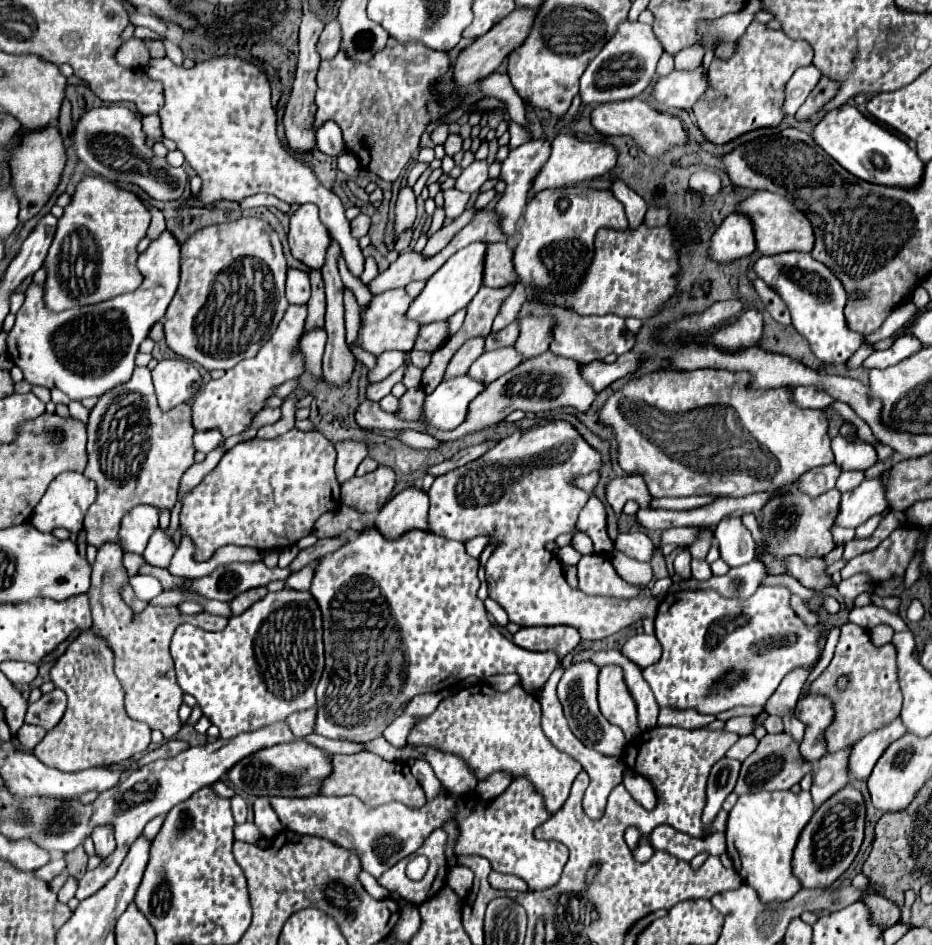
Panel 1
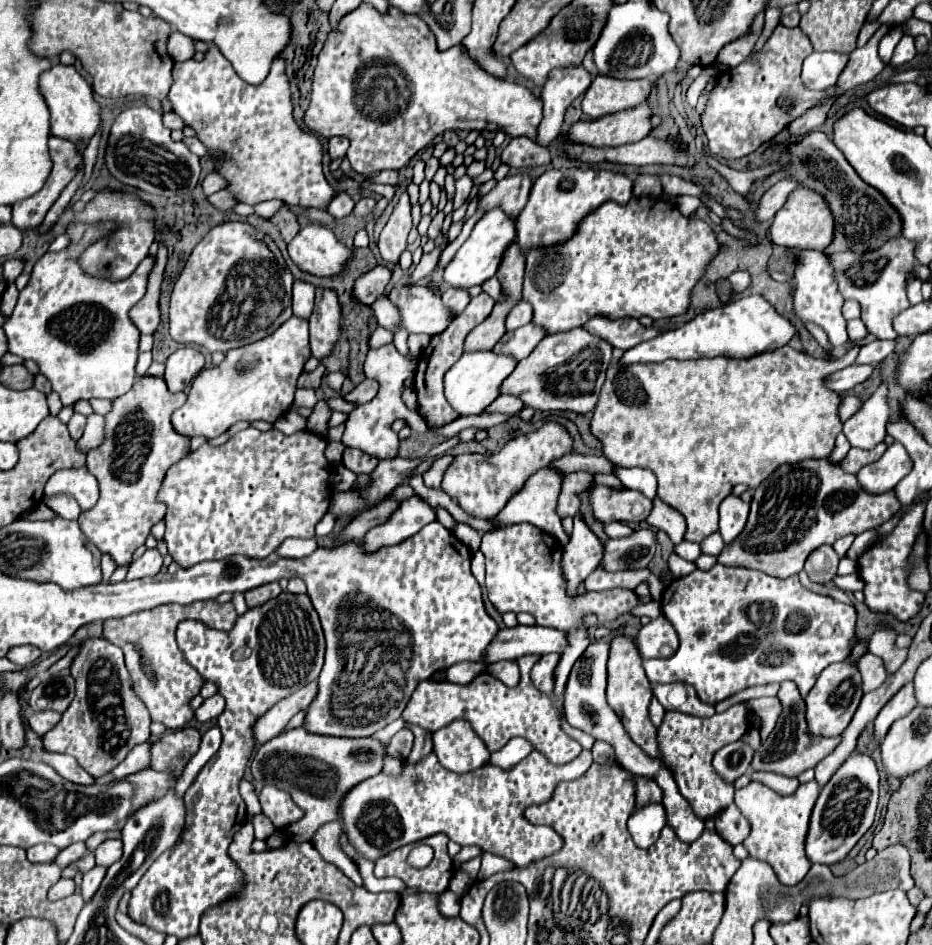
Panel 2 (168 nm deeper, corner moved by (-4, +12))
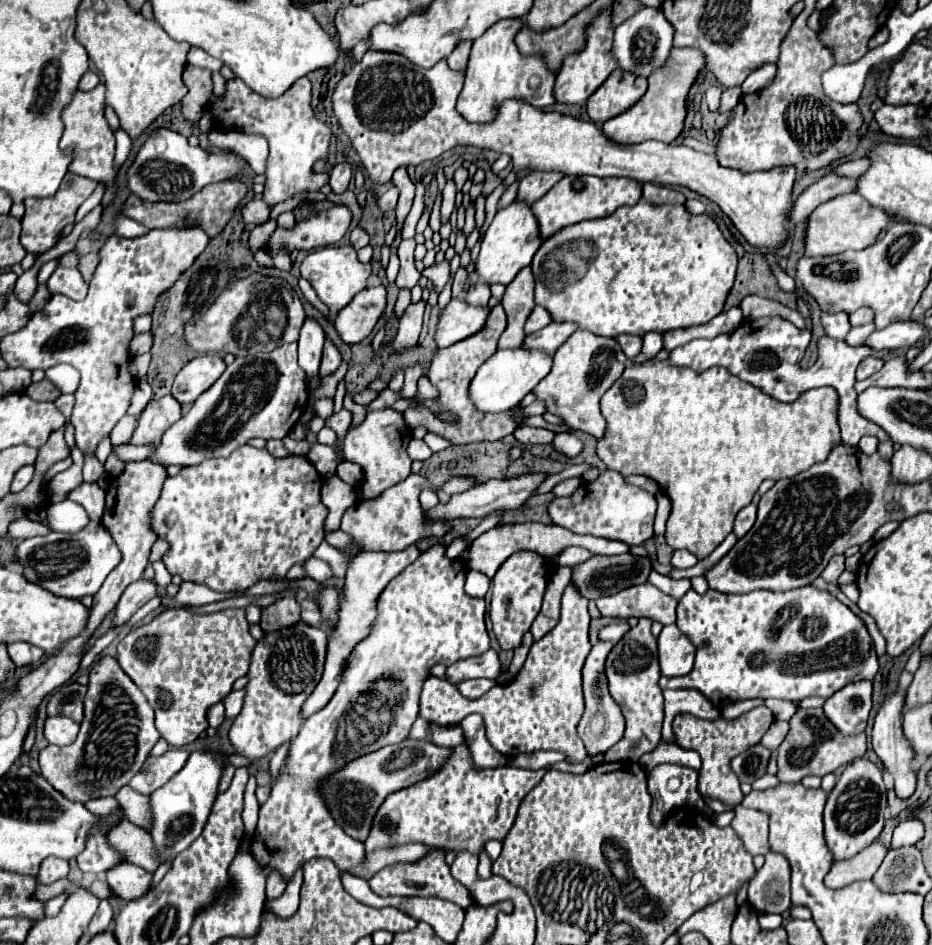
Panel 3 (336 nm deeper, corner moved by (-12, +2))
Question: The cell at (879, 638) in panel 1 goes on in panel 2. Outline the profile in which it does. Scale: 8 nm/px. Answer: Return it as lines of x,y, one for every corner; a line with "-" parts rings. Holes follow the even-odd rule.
870,637
855,645
847,661
828,665
828,669
824,669
820,673
820,677
816,679
816,685
812,687
812,691
806,695
806,699
804,699
806,701
806,721
808,721
808,731
812,735
836,737
848,727
848,723
860,703
860,697
862,697
860,673
856,671
854,663
868,649
868,643
870,643

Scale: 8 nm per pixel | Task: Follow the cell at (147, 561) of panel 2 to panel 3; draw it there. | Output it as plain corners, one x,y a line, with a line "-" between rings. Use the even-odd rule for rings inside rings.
136,581
132,583
124,595
120,597
116,609
114,609
114,617
112,617
112,629
124,625
144,603
148,603
152,597
156,595
156,583
154,581

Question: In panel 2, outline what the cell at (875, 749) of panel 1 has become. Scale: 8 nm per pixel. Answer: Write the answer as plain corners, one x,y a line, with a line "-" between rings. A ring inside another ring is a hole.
908,683
908,685
904,685
904,687
896,693
896,697
892,697
892,699
882,707
882,711
878,713
878,717
876,717
876,721
874,721
874,739
880,743
880,741
886,737
890,725
892,725
896,719
908,715
914,707
916,707
914,689
912,689
912,683

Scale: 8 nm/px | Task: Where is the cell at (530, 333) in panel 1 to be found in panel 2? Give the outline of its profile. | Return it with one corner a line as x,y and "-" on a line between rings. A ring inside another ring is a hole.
632,197
628,205
608,201
582,219
576,235
568,243
546,249
532,249
526,255
522,299
534,307
532,323
546,329
546,333
570,331
584,325
588,317
598,313
612,319
642,315
664,319
680,315
688,309
690,291
716,253
718,243
712,229
696,217
684,217
668,201
650,197

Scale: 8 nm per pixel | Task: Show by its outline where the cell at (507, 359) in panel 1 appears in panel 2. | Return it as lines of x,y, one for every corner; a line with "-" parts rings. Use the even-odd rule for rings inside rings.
532,323
516,329
516,331
508,331
504,333
504,337
494,345
494,353
504,353
508,357
516,357
516,361
528,357
534,347
542,341
542,337
546,335
546,331
542,327
536,327

